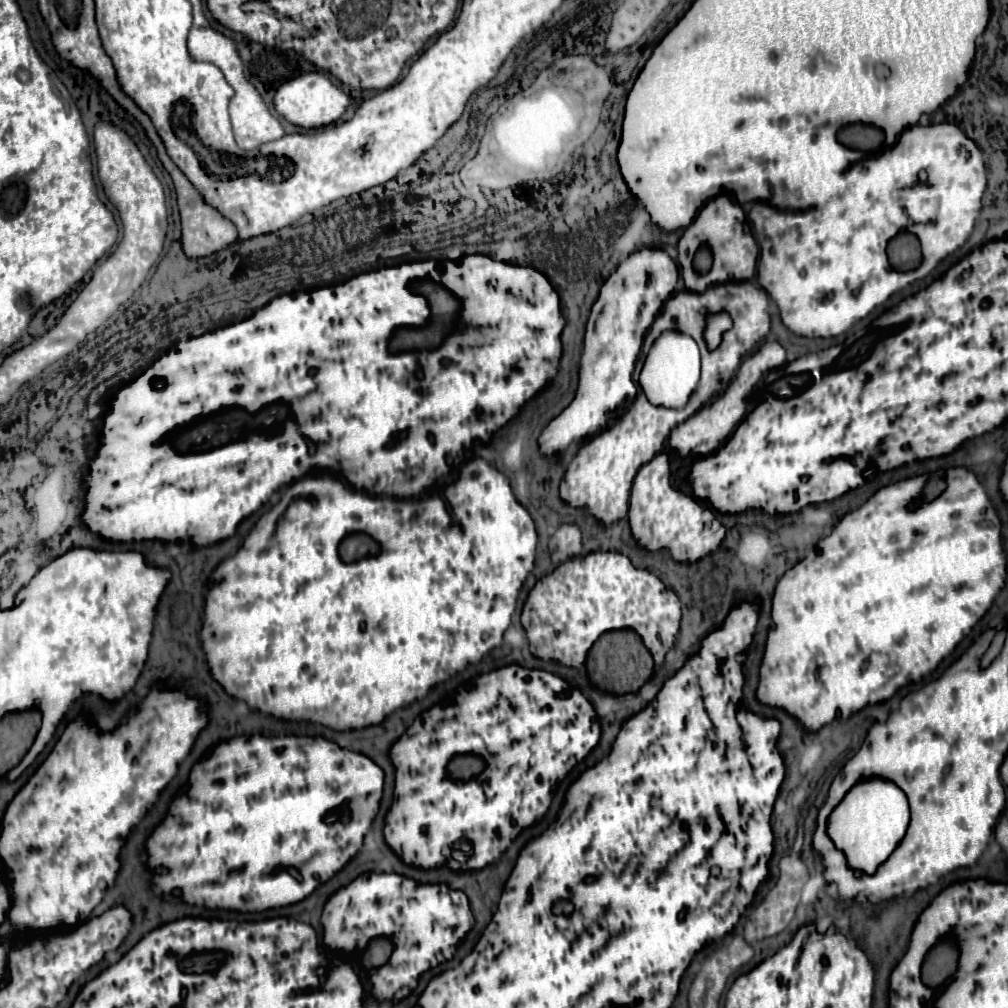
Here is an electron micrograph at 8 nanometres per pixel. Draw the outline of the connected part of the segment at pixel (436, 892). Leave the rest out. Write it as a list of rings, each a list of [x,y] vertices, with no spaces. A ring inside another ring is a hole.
[[[368,872],[368,878],[360,878],[360,882],[368,882],[368,886],[372,886],[372,890],[376,890],[376,894],[380,894],[380,898],[384,898],[384,902],[388,902],[388,906],[400,906],[400,926],[396,926],[396,930],[392,930],[392,942],[396,948],[390,956],[390,962],[384,964],[380,968],[380,972],[374,972],[372,992],[376,996],[376,1000],[402,1000],[418,986],[420,974],[426,972],[428,968],[434,968],[434,966],[450,960],[454,956],[458,942],[474,928],[474,916],[470,910],[468,896],[462,890],[448,888],[448,884],[418,884],[416,880],[398,876],[398,874]]]

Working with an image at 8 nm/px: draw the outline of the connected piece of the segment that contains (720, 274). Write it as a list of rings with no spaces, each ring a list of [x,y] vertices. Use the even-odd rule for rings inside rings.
[[[730,194],[716,196],[714,200],[710,200],[704,206],[704,210],[700,210],[700,214],[686,228],[686,232],[682,234],[682,238],[678,242],[678,264],[682,268],[684,286],[688,290],[704,292],[710,284],[720,284],[726,280],[744,280],[754,274],[760,248],[758,248],[752,232],[744,228],[744,220],[746,220],[744,210],[740,208],[738,202],[734,202],[734,198]],[[700,244],[708,244],[714,252],[714,264],[708,274],[698,274],[692,268],[692,258],[694,258],[694,252],[698,250]]]

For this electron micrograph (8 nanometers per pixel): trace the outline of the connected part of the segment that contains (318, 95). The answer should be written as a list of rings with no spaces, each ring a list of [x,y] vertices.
[[[308,72],[284,82],[274,94],[274,110],[298,128],[322,128],[336,122],[348,108],[350,98],[334,86],[322,72]]]

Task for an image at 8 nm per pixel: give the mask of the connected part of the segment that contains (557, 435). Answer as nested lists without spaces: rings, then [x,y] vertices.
[[[642,248],[630,254],[616,272],[600,288],[600,296],[592,306],[584,350],[580,358],[580,384],[572,404],[554,418],[540,434],[540,452],[552,456],[564,452],[572,440],[584,440],[608,426],[616,418],[616,410],[636,396],[638,388],[632,382],[632,370],[638,360],[642,340],[664,300],[674,294],[676,282],[680,278],[678,264],[668,256],[664,248]]]

